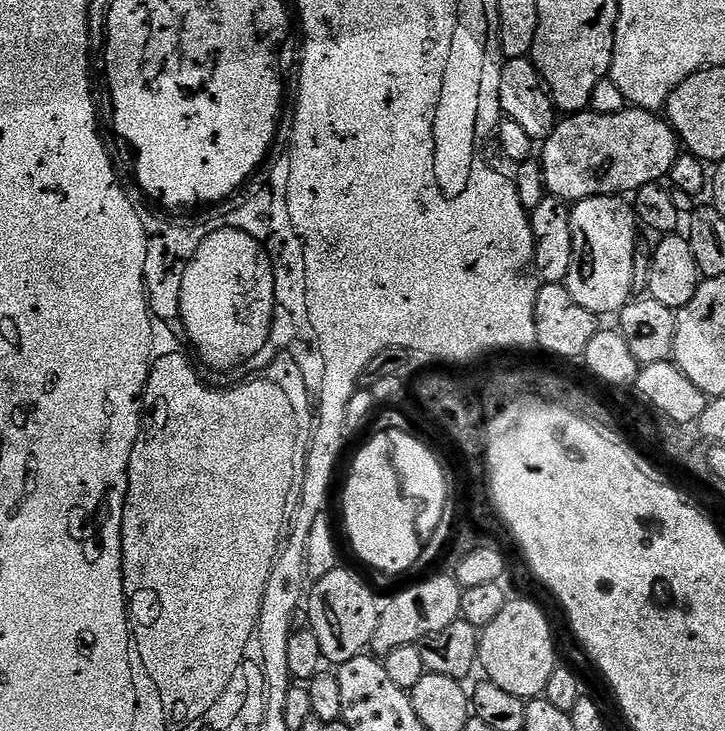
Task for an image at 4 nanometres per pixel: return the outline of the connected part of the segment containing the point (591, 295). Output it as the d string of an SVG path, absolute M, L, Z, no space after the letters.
M591 196L585 200L577 200L571 205L570 234L574 238L574 258L570 262L570 274L566 287L570 290L570 298L582 306L582 310L590 310L598 318L619 313L620 309L633 299L631 283L633 281L633 257L637 244L638 221L633 205L623 204L620 196Z

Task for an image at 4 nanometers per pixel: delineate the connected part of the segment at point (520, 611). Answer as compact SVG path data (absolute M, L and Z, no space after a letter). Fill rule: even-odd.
M509 599L508 604L480 632L479 671L484 671L487 683L522 698L525 702L543 697L546 682L558 666L556 644L552 641L552 628L548 616L532 600Z

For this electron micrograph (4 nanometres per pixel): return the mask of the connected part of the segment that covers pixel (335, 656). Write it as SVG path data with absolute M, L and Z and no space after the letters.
M337 566L333 572L330 574L326 574L326 578L322 578L321 580L315 581L311 585L312 587L312 593L307 593L306 596L306 604L308 600L308 620L307 623L310 625L312 633L314 634L314 638L318 638L318 646L322 646L322 654L324 655L325 661L329 665L332 666L338 666L342 662L350 662L350 658L354 658L355 656L361 655L371 645L372 639L374 638L374 630L378 626L378 622L380 621L380 613L382 611L382 604L381 601L376 601L376 596L374 593L371 592L370 589L367 588L366 585L364 585L364 580L360 576L355 576L352 572L347 572L346 569L344 569L344 566Z

